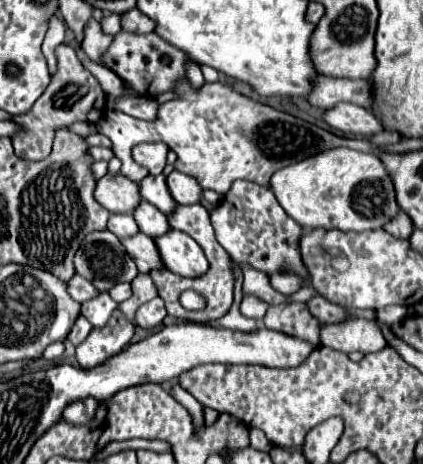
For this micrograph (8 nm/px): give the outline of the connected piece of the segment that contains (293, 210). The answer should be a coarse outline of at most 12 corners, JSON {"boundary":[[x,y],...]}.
{"boundary":[[328,149],[270,185],[306,229],[382,229],[400,211],[376,155]]}

